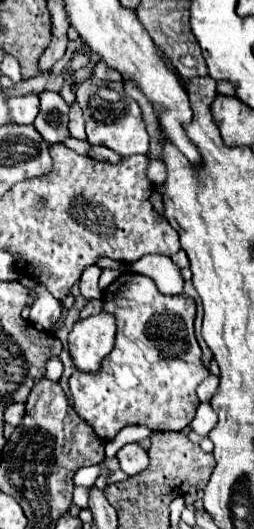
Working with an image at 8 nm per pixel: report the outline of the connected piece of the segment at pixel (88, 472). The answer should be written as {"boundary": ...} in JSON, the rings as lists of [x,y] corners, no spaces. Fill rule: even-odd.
{"boundary":[[[104,463],[98,465],[90,465],[90,467],[82,467],[78,469],[78,473],[74,475],[74,485],[84,485],[84,487],[92,487],[94,481],[98,479],[98,475],[102,473]]]}

